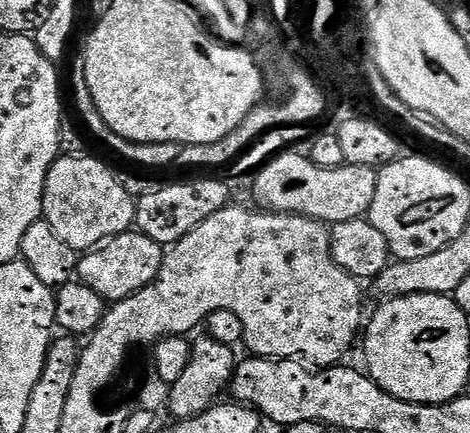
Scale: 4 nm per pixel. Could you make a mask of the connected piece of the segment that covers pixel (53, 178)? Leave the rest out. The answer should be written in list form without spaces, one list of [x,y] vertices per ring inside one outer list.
[[[82,155],[80,157],[58,156],[48,171],[44,187],[44,207],[42,216],[54,228],[55,235],[63,243],[70,244],[78,253],[104,244],[110,237],[128,232],[136,222],[136,198],[132,192],[115,177],[114,173],[101,161]]]

